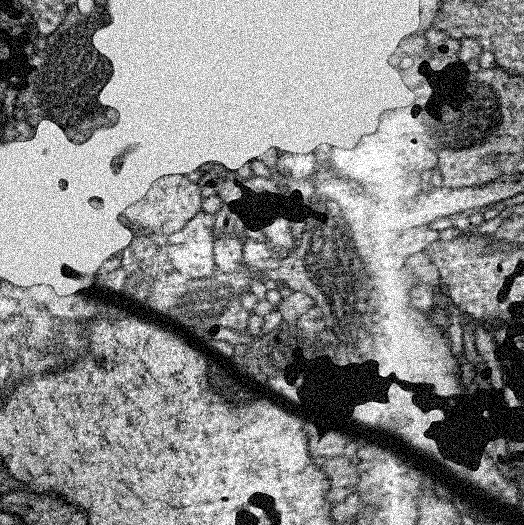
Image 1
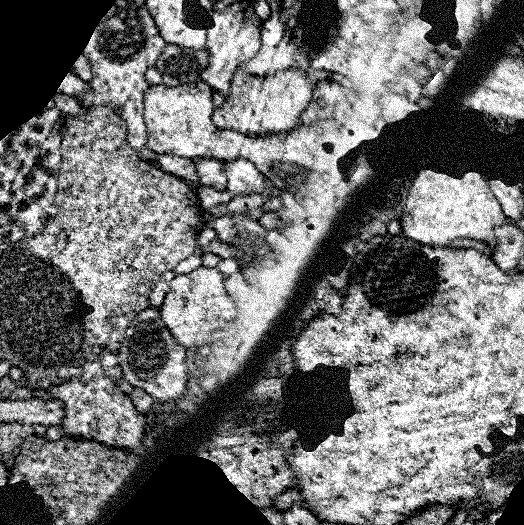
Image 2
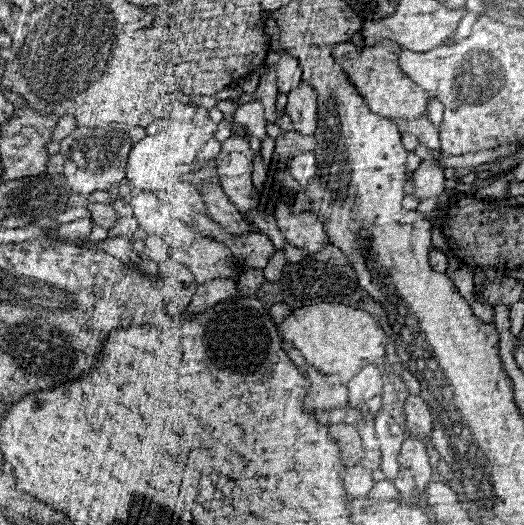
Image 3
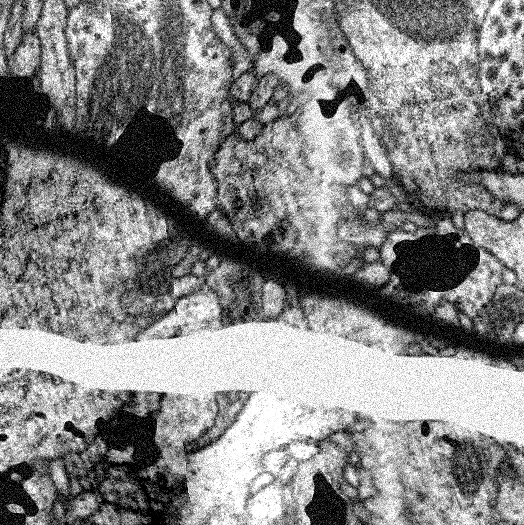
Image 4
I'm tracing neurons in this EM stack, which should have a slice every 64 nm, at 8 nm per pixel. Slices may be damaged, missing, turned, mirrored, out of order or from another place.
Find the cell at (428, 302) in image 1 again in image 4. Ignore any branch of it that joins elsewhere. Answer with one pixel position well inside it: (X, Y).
(273, 462)

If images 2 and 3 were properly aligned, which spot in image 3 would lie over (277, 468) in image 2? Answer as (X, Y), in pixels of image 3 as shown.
(6, 384)

